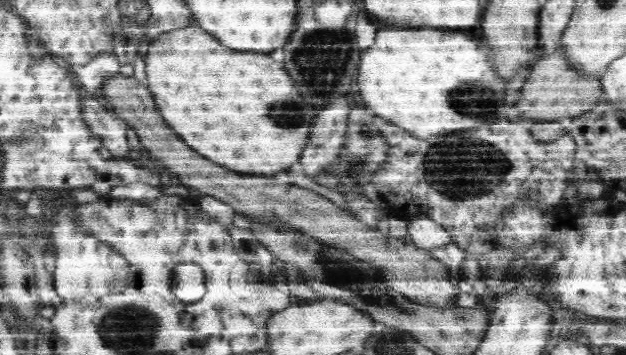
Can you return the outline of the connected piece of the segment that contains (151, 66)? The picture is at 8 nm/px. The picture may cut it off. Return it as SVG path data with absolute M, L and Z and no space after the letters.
M187 27L187 29L177 29L167 33L167 43L165 43L165 35L151 47L146 49L144 53L149 53L147 57L147 79L149 79L149 89L155 95L155 101L163 113L163 117L167 119L167 123L183 137L183 141L187 145L191 145L195 151L199 151L201 155L209 157L211 161L225 165L233 171L241 171L241 173L255 173L255 175L271 175L271 173L279 173L283 169L289 169L303 153L303 149L309 145L309 137L311 137L311 125L313 119L317 117L317 109L311 107L303 95L299 93L293 77L287 73L287 69L273 61L267 53L243 53L243 51L233 51L225 45L221 45L221 41L217 37L213 37L211 33L203 31L201 27Z

